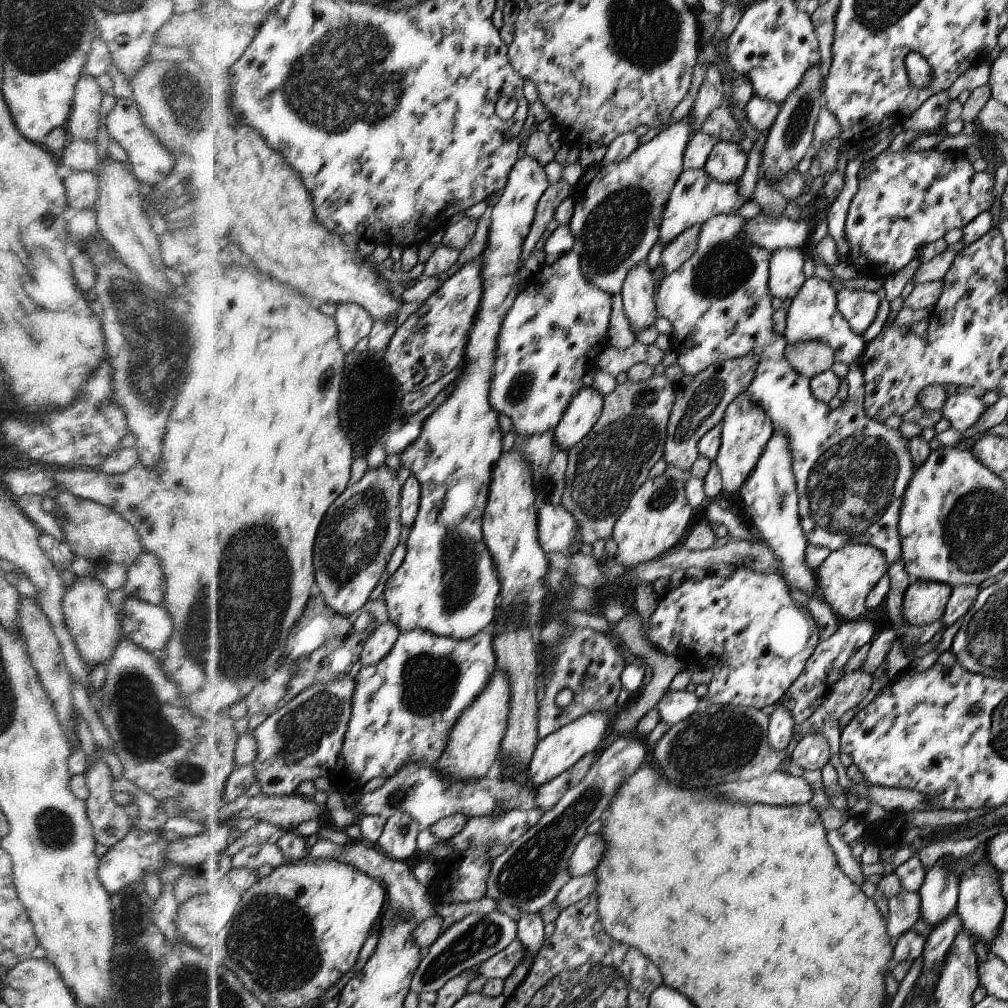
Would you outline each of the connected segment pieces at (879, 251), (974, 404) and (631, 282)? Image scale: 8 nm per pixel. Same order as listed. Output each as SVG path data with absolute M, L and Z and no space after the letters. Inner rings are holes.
M909 148L904 151L891 152L884 150L868 164L863 163L858 172L858 190L850 202L844 233L850 246L847 261L859 269L856 260L856 246L864 246L866 262L872 266L874 274L892 276L900 268L904 268L912 258L918 256L920 246L926 247L944 237L948 230L964 229L982 212L990 211L994 204L995 174L976 172L972 164L966 160L964 150L949 150L938 152L935 148L912 152Z
M962 389L956 394L948 395L948 400L942 406L943 418L950 424L949 427L961 433L974 426L986 410L988 406L983 403L982 398Z
M644 260L643 264L636 264L621 292L624 311L636 335L640 334L640 330L654 325L654 320L659 316L654 296L656 286L651 273L651 266L647 260Z

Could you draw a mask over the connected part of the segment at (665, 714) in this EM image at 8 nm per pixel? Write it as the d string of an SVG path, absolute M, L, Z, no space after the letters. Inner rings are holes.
M688 690L678 692L667 691L655 708L658 708L660 720L668 725L680 724L688 716L692 716L699 706L700 699Z

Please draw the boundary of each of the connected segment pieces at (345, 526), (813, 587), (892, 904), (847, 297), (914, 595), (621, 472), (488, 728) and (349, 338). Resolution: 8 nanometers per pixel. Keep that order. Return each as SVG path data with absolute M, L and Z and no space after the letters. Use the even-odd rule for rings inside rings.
M385 464L380 468L369 470L364 477L336 502L336 508L328 512L328 520L324 520L324 528L320 532L320 540L316 544L316 568L318 568L318 593L324 595L326 602L332 606L338 614L346 618L354 618L364 611L364 606L370 602L370 596L388 564L394 550L400 546L403 524L403 487L405 484L400 480L398 472L388 468Z
M774 432L764 452L760 454L754 470L744 482L740 498L746 507L745 516L748 524L758 534L770 552L780 560L783 578L791 585L791 590L800 590L810 596L822 599L819 594L819 578L816 570L807 562L807 536L799 521L798 479L792 469L792 454L788 438L782 432Z
M899 890L888 902L888 933L896 942L904 932L912 930L920 915L919 892Z
M838 288L836 300L840 315L848 322L850 329L862 337L864 330L874 322L878 314L880 300L877 294L865 290Z
M912 581L903 597L903 620L916 627L940 620L944 616L944 608L950 603L952 590L954 588L942 582Z
M665 374L653 375L641 382L617 384L614 392L604 397L604 406L596 424L582 441L567 451L566 483L561 506L575 514L582 528L581 541L593 544L613 537L615 524L631 503L632 496L649 479L650 470L663 458L666 451L666 424L674 405L674 390Z
M496 669L492 682L484 692L473 700L466 712L456 721L450 744L434 768L442 770L448 780L484 779L495 772L504 736L507 735L507 720L511 713L511 682L506 673Z
M339 304L336 320L340 326L339 338L346 352L354 350L364 338L371 338L375 318L360 304Z

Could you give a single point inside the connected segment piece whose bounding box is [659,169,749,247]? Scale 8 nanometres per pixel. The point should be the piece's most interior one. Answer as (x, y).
(697, 197)

